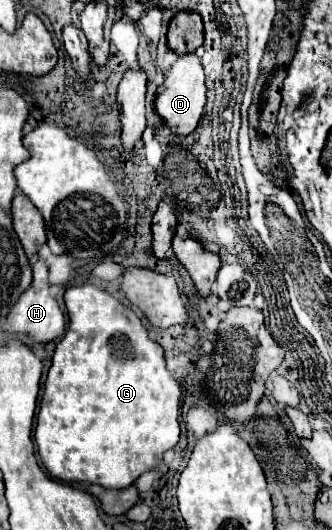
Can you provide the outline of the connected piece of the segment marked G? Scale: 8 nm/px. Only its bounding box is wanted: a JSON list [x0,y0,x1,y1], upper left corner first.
[37,284,181,488]

